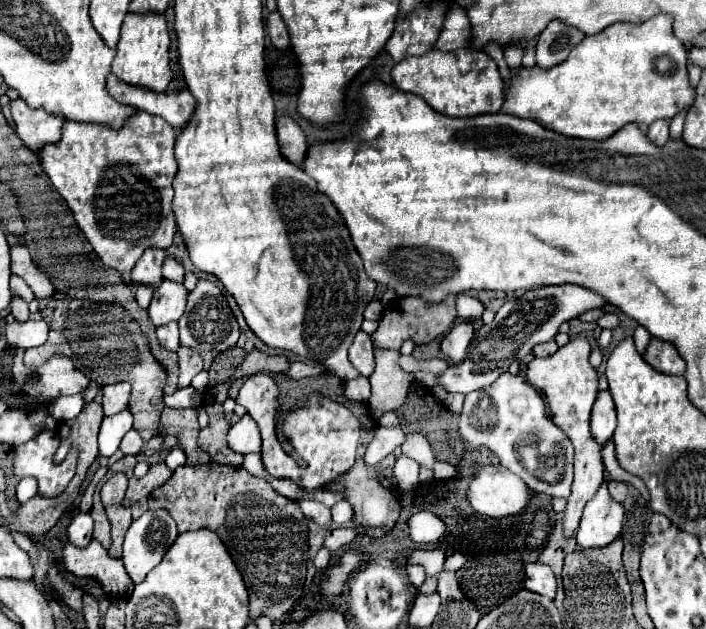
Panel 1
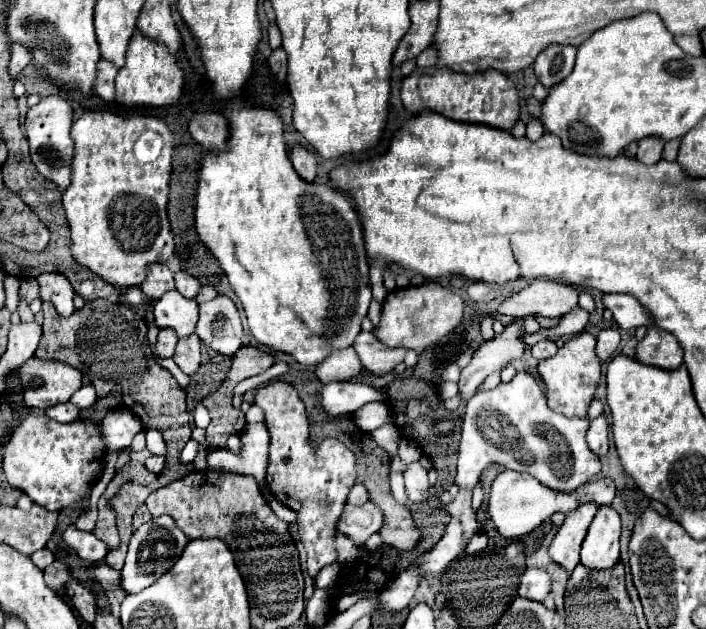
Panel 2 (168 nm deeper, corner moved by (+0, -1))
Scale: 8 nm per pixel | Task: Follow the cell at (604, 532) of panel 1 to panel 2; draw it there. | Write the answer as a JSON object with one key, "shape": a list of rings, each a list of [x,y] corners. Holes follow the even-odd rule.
{"shape":[[[599,506],[581,544],[581,564],[603,570],[619,560],[621,518],[615,508]]]}

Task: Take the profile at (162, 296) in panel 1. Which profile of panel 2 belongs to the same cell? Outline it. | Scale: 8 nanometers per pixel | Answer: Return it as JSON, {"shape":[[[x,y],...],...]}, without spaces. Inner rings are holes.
{"shape":[[[169,290],[155,302],[155,322],[159,328],[173,328],[179,338],[185,338],[195,330],[197,302]]]}

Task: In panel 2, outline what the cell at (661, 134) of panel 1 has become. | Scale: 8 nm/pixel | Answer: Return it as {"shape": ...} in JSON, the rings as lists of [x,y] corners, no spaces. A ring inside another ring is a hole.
{"shape":[[[647,136],[639,142],[637,148],[637,160],[641,160],[643,164],[655,164],[661,158],[663,152],[663,140],[657,136]]]}

